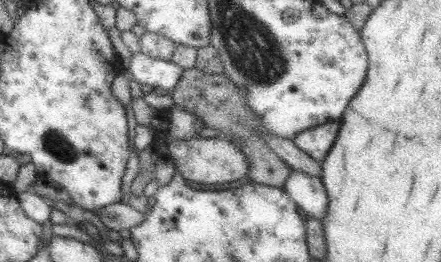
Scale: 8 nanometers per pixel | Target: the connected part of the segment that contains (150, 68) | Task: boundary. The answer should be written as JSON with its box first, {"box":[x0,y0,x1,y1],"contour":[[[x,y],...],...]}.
{"box":[126,52,183,93],"contour":[[[142,52],[133,53],[126,69],[132,80],[138,84],[148,85],[157,92],[169,93],[174,89],[182,75],[183,69],[170,61],[152,59]]]}

